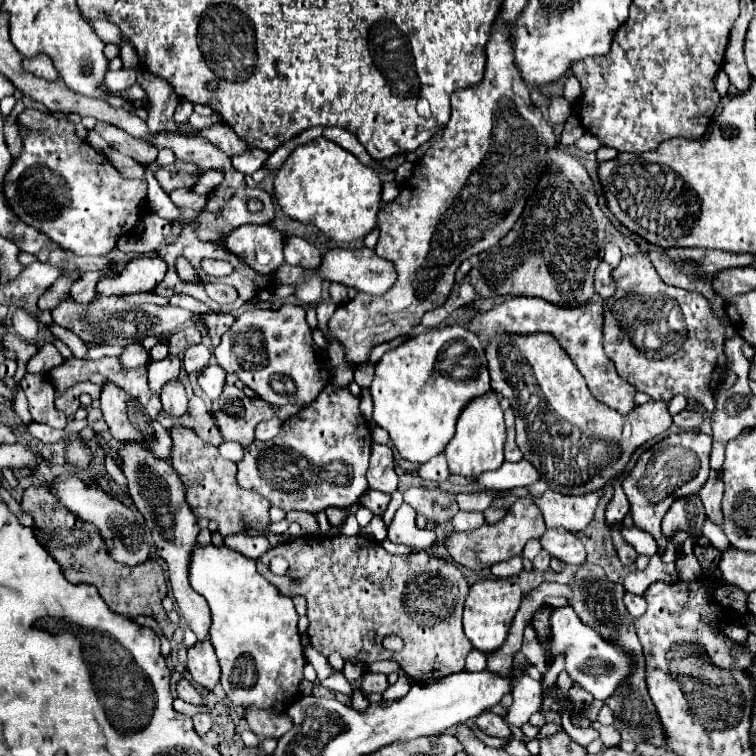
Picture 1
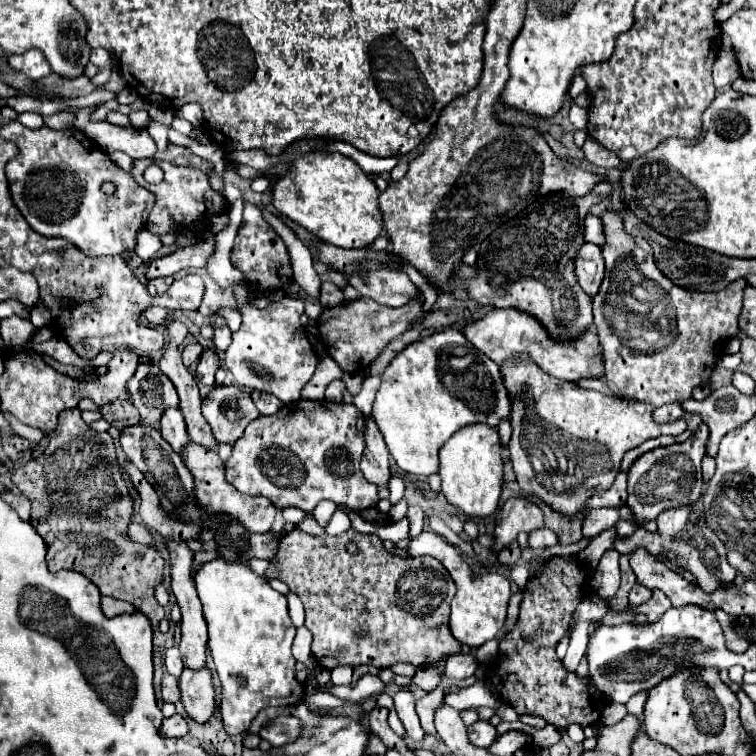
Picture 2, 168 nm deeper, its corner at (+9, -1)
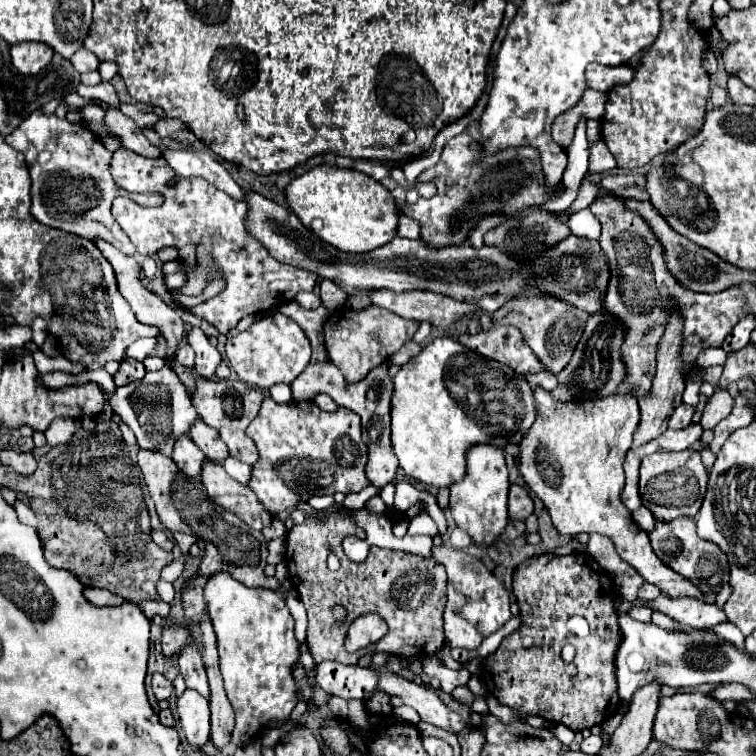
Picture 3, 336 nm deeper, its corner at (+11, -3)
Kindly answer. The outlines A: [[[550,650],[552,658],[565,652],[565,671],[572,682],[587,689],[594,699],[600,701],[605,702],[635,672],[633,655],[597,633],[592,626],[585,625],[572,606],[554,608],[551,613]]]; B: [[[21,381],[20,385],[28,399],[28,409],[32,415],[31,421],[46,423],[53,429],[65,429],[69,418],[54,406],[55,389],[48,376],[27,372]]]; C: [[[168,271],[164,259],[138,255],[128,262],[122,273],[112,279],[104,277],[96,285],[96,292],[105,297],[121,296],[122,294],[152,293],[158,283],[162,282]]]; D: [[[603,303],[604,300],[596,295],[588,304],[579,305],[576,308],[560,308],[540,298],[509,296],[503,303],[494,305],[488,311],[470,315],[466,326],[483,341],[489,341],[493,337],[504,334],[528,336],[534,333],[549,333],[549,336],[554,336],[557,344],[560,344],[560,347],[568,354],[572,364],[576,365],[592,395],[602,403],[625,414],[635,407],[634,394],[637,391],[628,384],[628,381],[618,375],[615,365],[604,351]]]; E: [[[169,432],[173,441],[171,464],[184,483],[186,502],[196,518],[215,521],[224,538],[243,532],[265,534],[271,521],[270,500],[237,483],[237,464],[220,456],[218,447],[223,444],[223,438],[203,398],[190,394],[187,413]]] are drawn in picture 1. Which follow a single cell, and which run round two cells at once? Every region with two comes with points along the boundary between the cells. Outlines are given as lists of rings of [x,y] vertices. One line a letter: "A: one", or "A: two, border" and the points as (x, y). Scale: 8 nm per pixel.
A: one
B: one
C: one
D: one
E: two, border (178, 424), (188, 426), (197, 436), (217, 447)

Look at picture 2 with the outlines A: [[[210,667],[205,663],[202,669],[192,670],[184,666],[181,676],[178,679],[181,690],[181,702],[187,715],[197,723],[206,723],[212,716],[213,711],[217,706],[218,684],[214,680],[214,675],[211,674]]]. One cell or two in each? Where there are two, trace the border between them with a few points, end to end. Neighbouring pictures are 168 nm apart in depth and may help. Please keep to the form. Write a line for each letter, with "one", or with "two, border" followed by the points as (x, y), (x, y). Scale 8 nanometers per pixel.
A: one

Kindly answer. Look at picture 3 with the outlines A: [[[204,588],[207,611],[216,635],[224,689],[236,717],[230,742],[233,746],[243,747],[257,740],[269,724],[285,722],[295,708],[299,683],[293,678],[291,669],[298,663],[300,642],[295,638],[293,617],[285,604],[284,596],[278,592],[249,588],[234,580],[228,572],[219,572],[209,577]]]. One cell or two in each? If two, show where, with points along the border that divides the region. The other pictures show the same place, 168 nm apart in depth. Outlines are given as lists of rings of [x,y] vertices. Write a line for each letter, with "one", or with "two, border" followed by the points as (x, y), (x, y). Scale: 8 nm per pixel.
A: one

